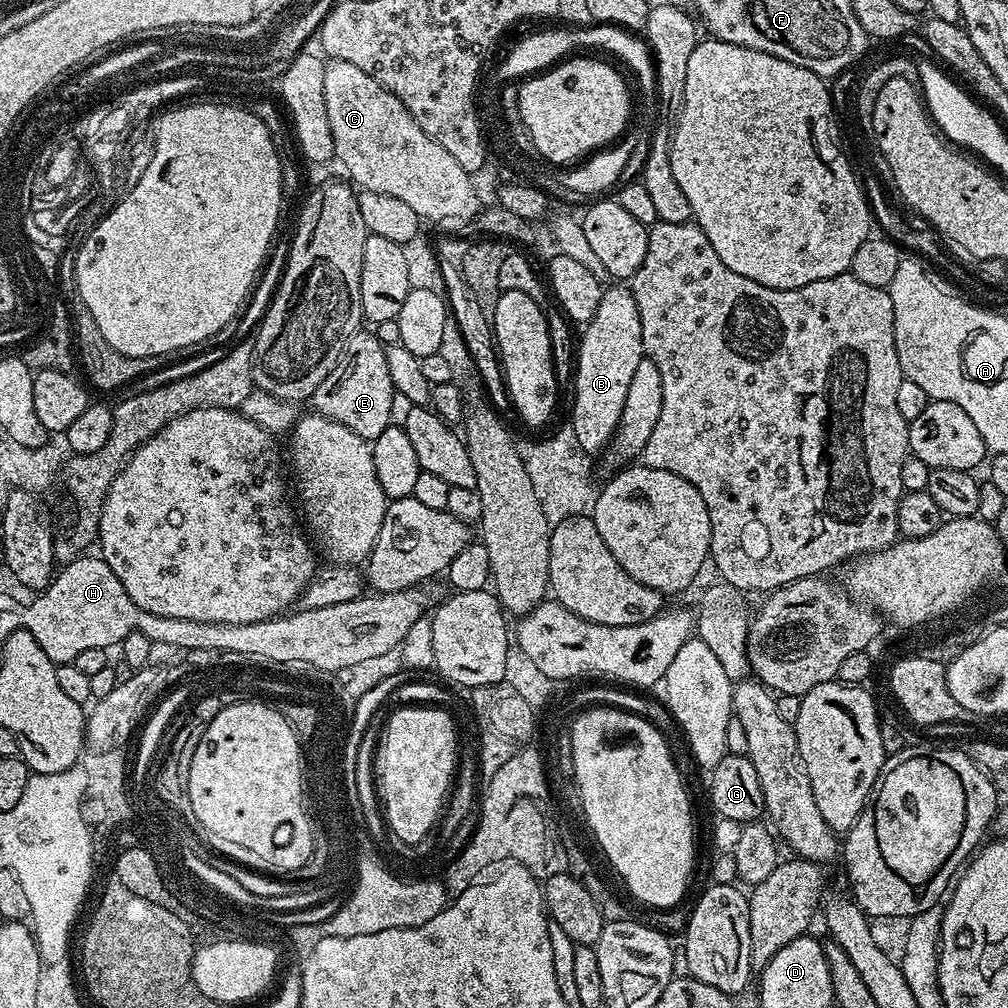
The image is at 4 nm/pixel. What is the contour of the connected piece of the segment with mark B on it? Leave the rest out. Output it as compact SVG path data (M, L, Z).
M608 286L601 291L594 318L583 325L580 353L576 356L576 397L570 423L587 454L609 447L626 406L626 392L638 364L646 359L642 346L642 322L634 294L628 286Z

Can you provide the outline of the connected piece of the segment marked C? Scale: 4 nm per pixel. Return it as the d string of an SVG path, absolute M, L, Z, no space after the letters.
M331 59L324 68L323 74L323 98L326 101L327 122L330 124L331 137L334 138L335 159L340 160L345 170L348 172L348 177L359 189L378 194L388 194L391 197L399 198L401 202L405 202L412 207L414 213L418 214L421 221L425 223L434 222L435 226L444 231L444 234L458 234L471 221L472 223L477 219L477 216L482 210L482 201L476 198L476 195L467 181L466 171L462 166L458 165L453 157L445 149L429 138L428 134L418 126L418 122L414 121L413 116L403 106L402 102L394 94L390 94L378 81L370 74L366 74L364 70L353 66L350 62L342 62L341 60Z

